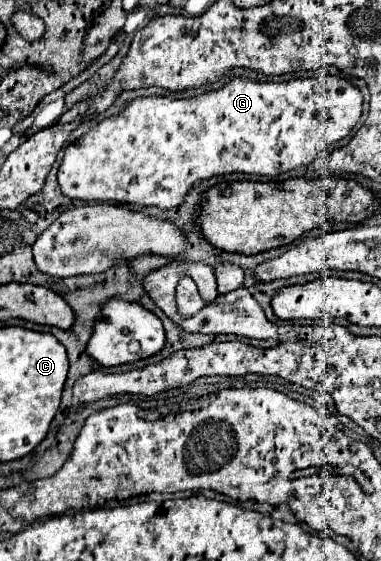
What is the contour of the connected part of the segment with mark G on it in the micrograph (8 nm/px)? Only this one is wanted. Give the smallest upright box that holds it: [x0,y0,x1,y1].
[58,75,362,209]

